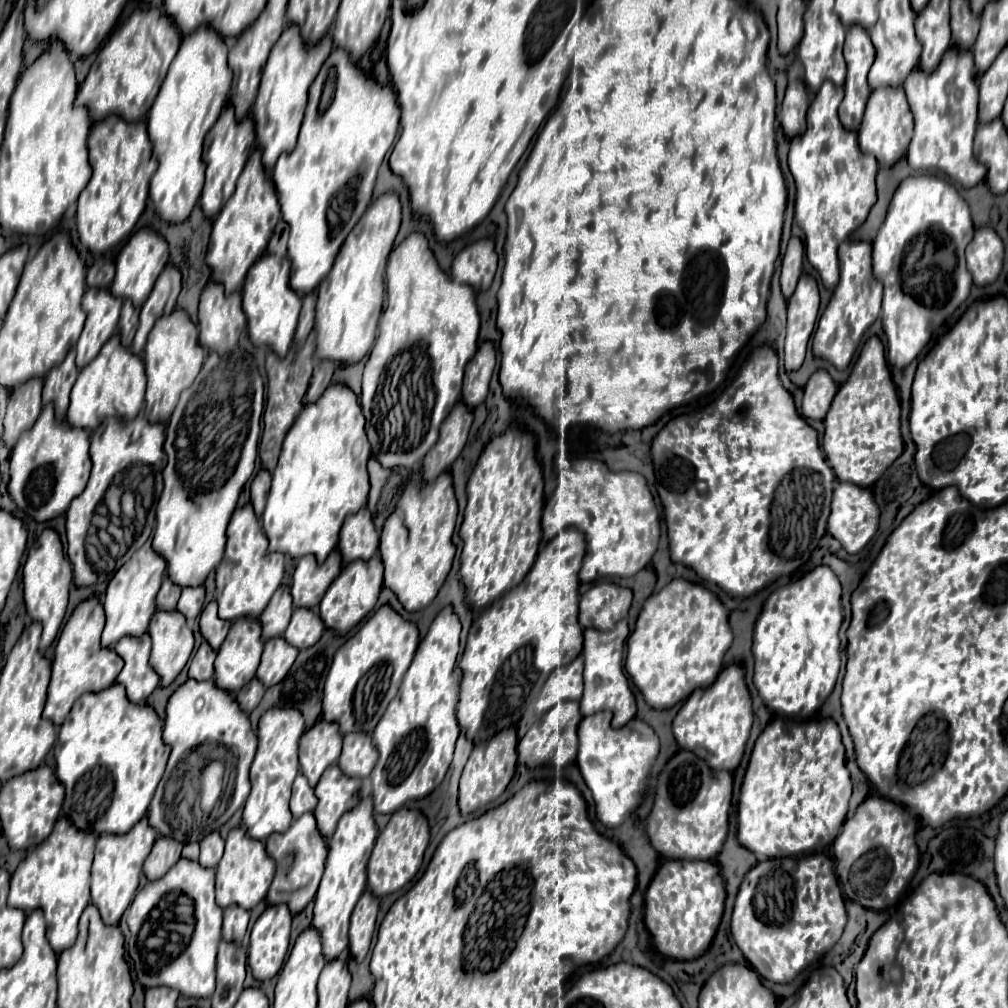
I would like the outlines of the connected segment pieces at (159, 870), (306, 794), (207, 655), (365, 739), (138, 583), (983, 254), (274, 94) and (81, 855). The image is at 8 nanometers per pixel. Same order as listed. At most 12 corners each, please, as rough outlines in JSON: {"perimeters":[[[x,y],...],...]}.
{"perimeters":[[[158,837],[144,861],[144,875],[160,879],[178,859],[182,843]],[[302,773],[292,783],[294,817],[316,809],[314,789]],[[206,641],[190,661],[188,675],[212,679],[216,651]],[[366,733],[344,735],[348,777],[368,777],[378,751]],[[150,541],[112,577],[102,645],[140,637],[156,611],[166,559]],[[976,227],[966,267],[976,285],[1002,269],[1004,245],[994,229]],[[296,23],[272,45],[252,109],[264,167],[294,149],[308,87],[332,51]],[[58,819],[10,877],[8,905],[40,907],[56,953],[90,903],[96,837]]]}

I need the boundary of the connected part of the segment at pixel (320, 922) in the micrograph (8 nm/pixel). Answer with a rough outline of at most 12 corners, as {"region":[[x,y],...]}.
{"region":[[372,797],[328,841],[312,925],[324,957],[348,947],[350,911],[366,889],[378,829]]}

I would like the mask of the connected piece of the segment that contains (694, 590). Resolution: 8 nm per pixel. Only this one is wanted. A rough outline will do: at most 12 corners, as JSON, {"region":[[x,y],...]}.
{"region":[[696,583],[650,595],[626,671],[666,709],[716,679],[728,611]]}

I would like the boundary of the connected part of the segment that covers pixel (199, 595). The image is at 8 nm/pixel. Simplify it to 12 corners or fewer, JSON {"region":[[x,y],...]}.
{"region":[[184,587],[178,611],[194,621],[204,607],[204,587]]}

